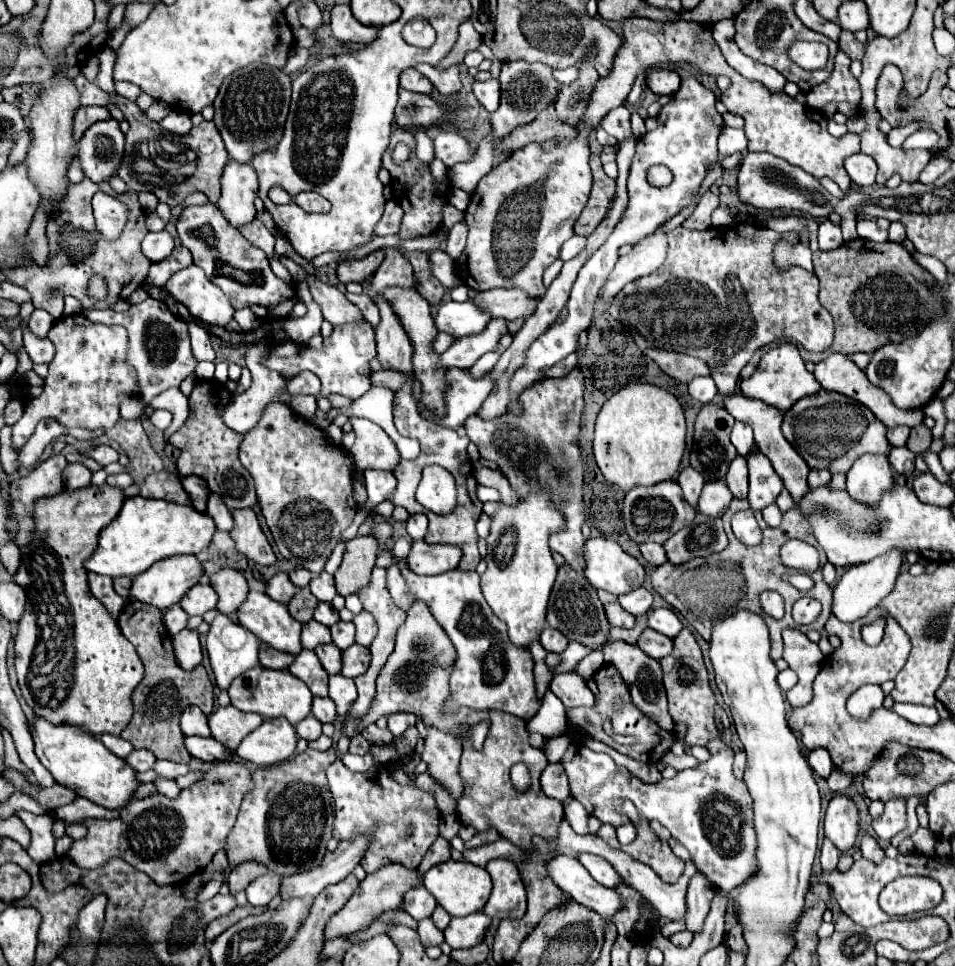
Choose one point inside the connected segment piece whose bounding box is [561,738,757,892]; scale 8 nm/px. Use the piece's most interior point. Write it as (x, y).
(706, 808)

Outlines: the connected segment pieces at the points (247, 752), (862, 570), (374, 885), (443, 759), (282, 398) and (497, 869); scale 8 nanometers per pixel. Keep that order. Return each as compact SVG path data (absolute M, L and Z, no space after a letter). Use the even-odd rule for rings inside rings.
M285 718L263 720L263 724L247 734L235 754L259 768L281 764L293 758L297 732Z
M893 550L893 552L887 552L885 556L873 558L873 562L851 566L837 582L837 588L833 588L833 604L831 604L833 616L837 616L841 622L855 622L867 616L873 608L877 608L879 602L893 590L903 556L905 552Z
M389 864L385 868L379 868L373 874L367 874L367 878L363 882L359 882L357 890L347 900L347 904L337 914L333 914L329 918L329 922L325 926L325 940L333 940L337 936L349 936L349 934L355 934L355 932L369 928L369 924L379 914L383 914L385 910L393 910L393 908L401 906L403 894L407 892L407 888L415 888L419 884L421 884L421 880L417 876L417 870L407 872L405 868L401 868L401 864Z
M427 728L423 762L427 762L427 772L443 788L447 788L447 792L455 800L459 800L463 794L463 784L459 776L459 758L461 758L461 742L457 740L457 736Z
M270 337L264 338L261 342L255 342L255 344L249 344L249 348L247 348L247 368L249 368L249 372L251 372L251 376L253 376L253 384L251 384L251 388L245 392L245 394L237 394L235 398L233 398L233 402L225 408L225 412L223 412L223 420L225 420L225 424L229 426L229 428L233 428L235 432L249 432L259 420L261 420L261 416L263 416L263 410L271 404L271 402L278 400L286 405L289 405L291 401L291 396L287 391L287 384L283 377L280 374L276 374L269 370L269 368L265 368L265 366L261 366L261 356L265 356L265 352L269 350L270 347Z
M491 860L485 870L493 880L493 892L483 912L491 918L521 918L527 908L519 870L509 860Z

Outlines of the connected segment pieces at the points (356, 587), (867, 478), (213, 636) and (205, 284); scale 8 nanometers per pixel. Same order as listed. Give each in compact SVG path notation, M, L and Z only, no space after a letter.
M373 536L353 538L347 542L343 562L335 572L337 592L341 596L357 594L371 582L371 570L375 566L377 540Z
M863 454L847 472L847 494L861 504L879 504L881 496L891 492L893 486L893 470L883 454Z
M217 614L217 618L211 622L211 630L207 634L205 648L207 648L209 662L211 662L219 690L227 690L237 676L241 676L245 670L259 664L259 640L257 640L257 636L251 634L241 624L229 620L229 616L225 616L225 614Z
M197 266L173 274L165 290L205 324L227 326L233 320L235 310L229 298Z

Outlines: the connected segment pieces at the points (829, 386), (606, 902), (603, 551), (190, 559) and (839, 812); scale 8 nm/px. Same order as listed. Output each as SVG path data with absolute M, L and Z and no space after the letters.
M835 354L835 356L831 356L831 358L825 358L825 360L821 360L821 362L815 366L815 372L813 372L813 374L815 374L817 382L819 382L825 390L845 394L845 396L861 402L863 406L867 406L867 408L875 414L875 418L881 420L887 428L895 428L895 426L909 426L909 428L913 428L913 426L921 424L923 418L925 418L923 410L901 410L901 408L897 408L897 406L893 404L893 400L889 398L889 394L883 392L881 388L873 386L873 384L867 380L865 372L861 372L861 370L853 364L853 360L851 360L849 356Z
M557 856L553 862L549 862L549 876L575 902L583 904L603 918L613 916L615 912L625 908L625 900L615 890L597 884L577 858Z
M589 538L583 546L585 578L593 588L603 588L615 596L631 592L643 584L643 566L607 538Z
M175 556L155 562L131 582L131 600L167 610L199 582L203 564L195 556Z
M835 794L829 800L823 824L825 824L825 836L841 852L849 852L853 848L857 832L859 832L857 804L843 794Z

